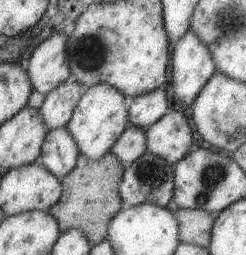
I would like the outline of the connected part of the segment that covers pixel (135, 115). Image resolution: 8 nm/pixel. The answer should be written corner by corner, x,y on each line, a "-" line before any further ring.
164,88
135,96
128,101
126,107
130,124
141,129
148,128
170,109

